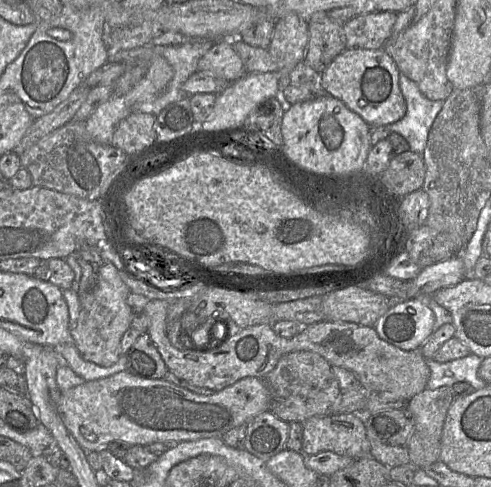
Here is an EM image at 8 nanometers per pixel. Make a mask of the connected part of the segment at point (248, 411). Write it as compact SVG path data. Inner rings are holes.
M122 371L112 376L85 381L67 391L58 400L59 415L73 438L85 452L107 449L111 442L122 441L130 446L146 446L155 442L184 442L203 438L222 438L229 430L247 424L258 414L270 408L270 393L265 381L245 377L212 395L198 395L165 379L147 379Z

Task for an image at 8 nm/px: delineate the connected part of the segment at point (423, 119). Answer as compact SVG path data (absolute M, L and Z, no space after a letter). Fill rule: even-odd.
M402 73L399 75L399 87L407 104L407 112L402 119L387 126L390 132L396 132L407 140L411 151L422 155L429 130L444 101L428 99L415 82Z

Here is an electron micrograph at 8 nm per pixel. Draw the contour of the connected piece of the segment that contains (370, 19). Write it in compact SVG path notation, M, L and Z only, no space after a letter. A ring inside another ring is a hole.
M373 12L343 24L347 48L379 49L392 36L397 13Z

